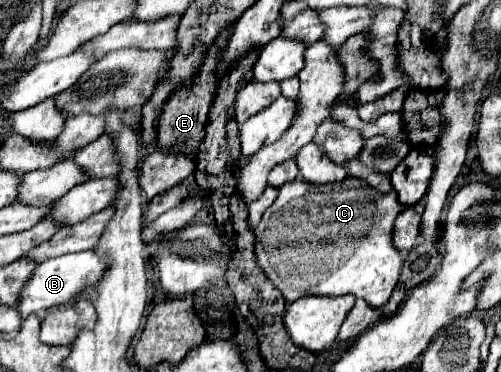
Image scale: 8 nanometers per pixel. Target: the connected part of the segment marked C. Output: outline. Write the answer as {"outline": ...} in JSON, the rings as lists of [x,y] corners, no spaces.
{"outline":[[[295,179],[295,181],[289,181],[285,183],[281,189],[279,189],[279,197],[277,201],[265,211],[259,227],[255,229],[255,237],[257,237],[257,243],[255,243],[255,253],[257,253],[257,259],[259,263],[263,265],[265,269],[265,275],[275,283],[275,287],[283,293],[285,297],[285,303],[293,303],[295,299],[303,297],[303,295],[323,295],[323,297],[337,297],[337,295],[355,295],[355,297],[363,297],[367,303],[371,303],[371,307],[383,307],[397,281],[399,281],[399,275],[401,275],[401,267],[403,267],[403,255],[393,247],[393,223],[395,223],[395,217],[403,211],[403,205],[399,203],[397,199],[397,191],[389,191],[389,193],[381,193],[369,185],[361,185],[357,187],[355,183],[359,183],[357,179],[345,179],[341,183],[333,183],[333,185],[327,185],[327,187],[317,187],[317,185],[311,185],[311,183],[305,183],[303,179]]]}

